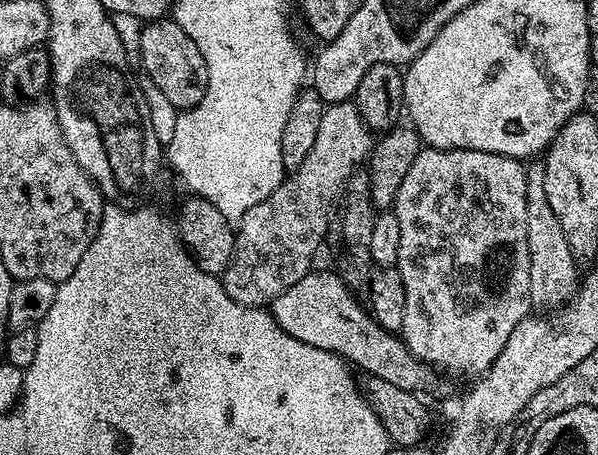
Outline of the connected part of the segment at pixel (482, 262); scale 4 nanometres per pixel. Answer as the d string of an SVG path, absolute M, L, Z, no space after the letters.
M423 147L416 162L412 162L412 167L408 169L408 174L404 174L404 182L400 182L392 211L396 222L400 222L400 250L396 253L396 267L400 278L404 278L404 326L400 333L402 341L414 357L435 370L447 368L458 376L481 377L504 350L504 342L508 342L512 330L516 330L521 320L527 319L532 312L528 282L528 186L523 161L480 150Z

